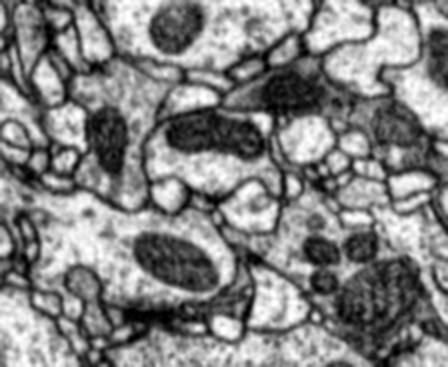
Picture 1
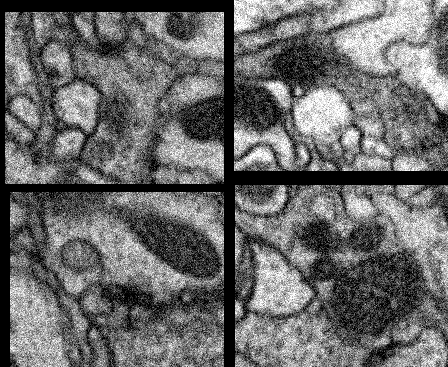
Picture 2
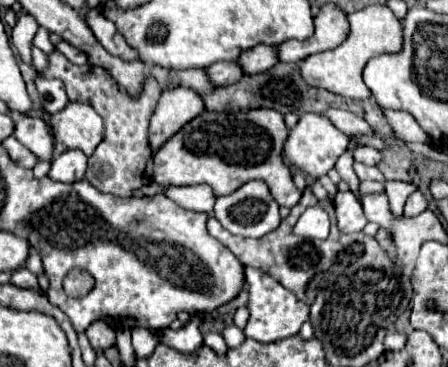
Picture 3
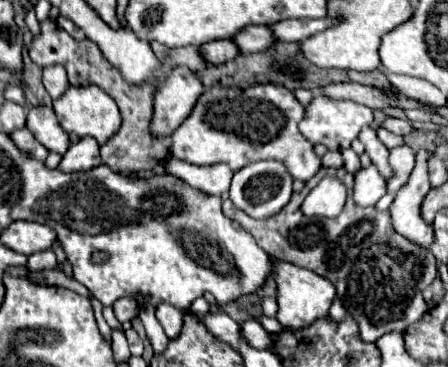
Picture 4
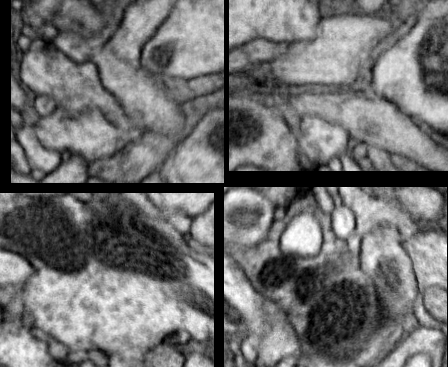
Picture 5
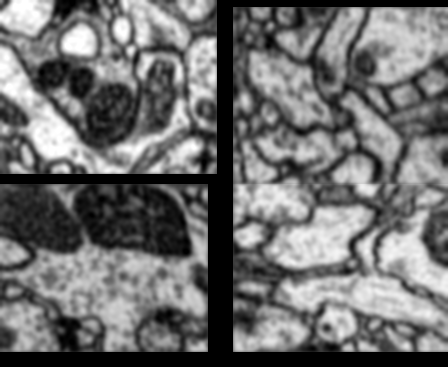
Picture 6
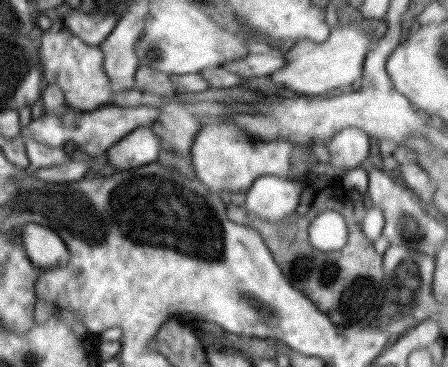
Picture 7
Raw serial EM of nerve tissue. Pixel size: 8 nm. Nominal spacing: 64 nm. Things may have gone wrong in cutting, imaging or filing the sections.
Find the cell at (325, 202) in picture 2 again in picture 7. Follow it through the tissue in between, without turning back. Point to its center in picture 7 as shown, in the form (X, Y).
(329, 233)

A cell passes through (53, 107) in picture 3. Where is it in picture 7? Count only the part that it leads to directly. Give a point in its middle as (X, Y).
(55, 103)

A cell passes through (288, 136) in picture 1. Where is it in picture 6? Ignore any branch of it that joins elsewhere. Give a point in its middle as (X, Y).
(338, 324)

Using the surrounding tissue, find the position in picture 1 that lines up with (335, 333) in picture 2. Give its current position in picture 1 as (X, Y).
(336, 346)

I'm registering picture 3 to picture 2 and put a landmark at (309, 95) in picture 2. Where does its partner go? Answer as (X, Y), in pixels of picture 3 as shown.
(300, 121)

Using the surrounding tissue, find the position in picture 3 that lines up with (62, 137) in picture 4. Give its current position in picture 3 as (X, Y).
(50, 148)

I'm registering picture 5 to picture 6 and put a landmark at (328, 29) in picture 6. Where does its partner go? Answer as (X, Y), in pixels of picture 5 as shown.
(119, 28)

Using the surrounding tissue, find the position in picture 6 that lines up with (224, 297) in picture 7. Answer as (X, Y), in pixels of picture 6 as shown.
(192, 286)

